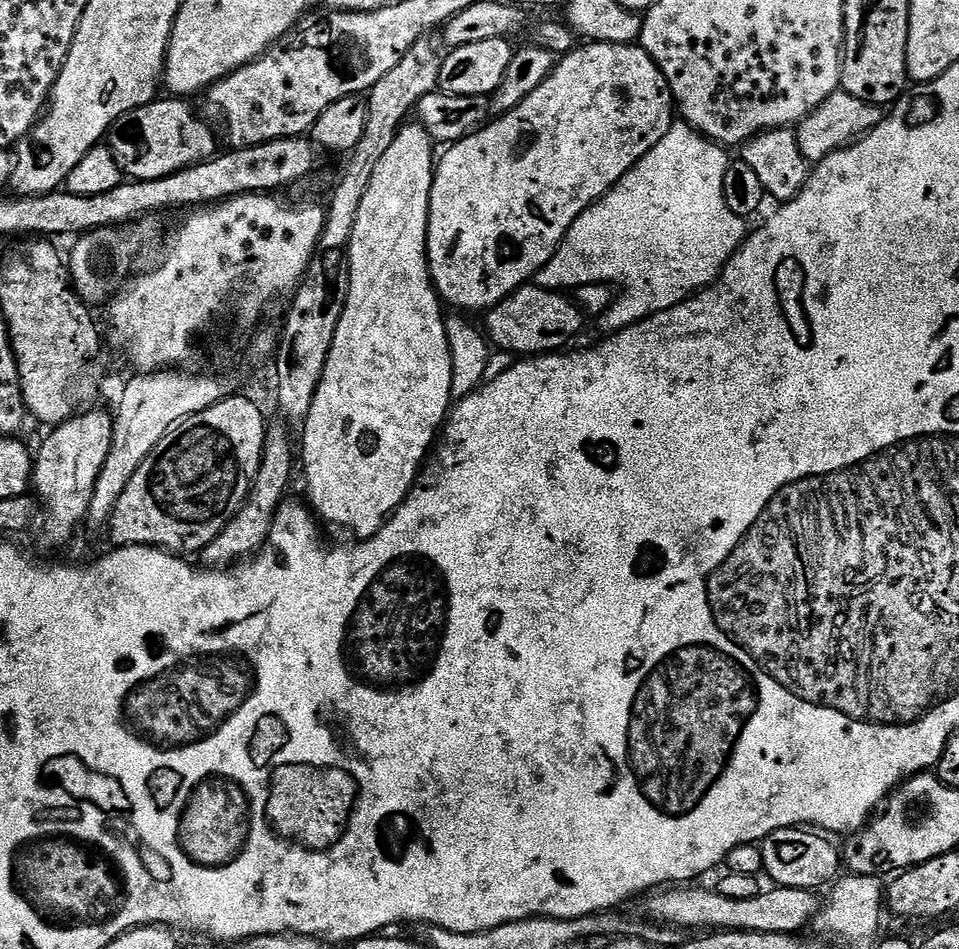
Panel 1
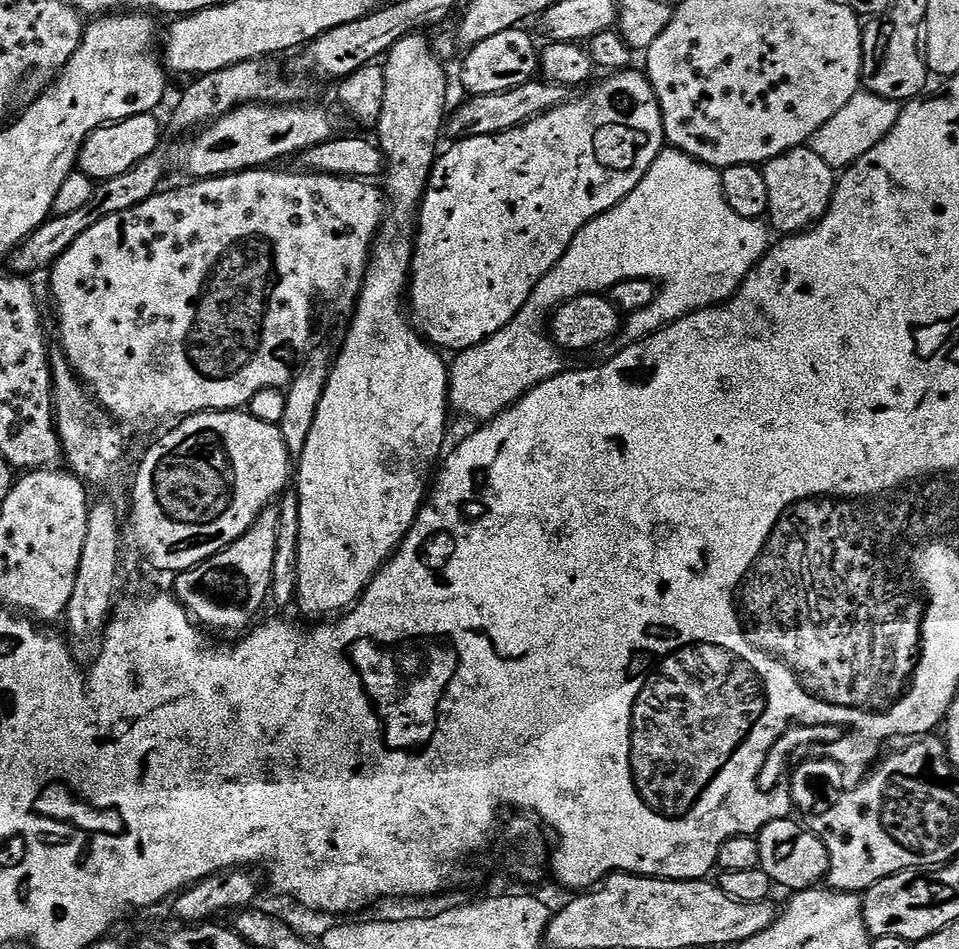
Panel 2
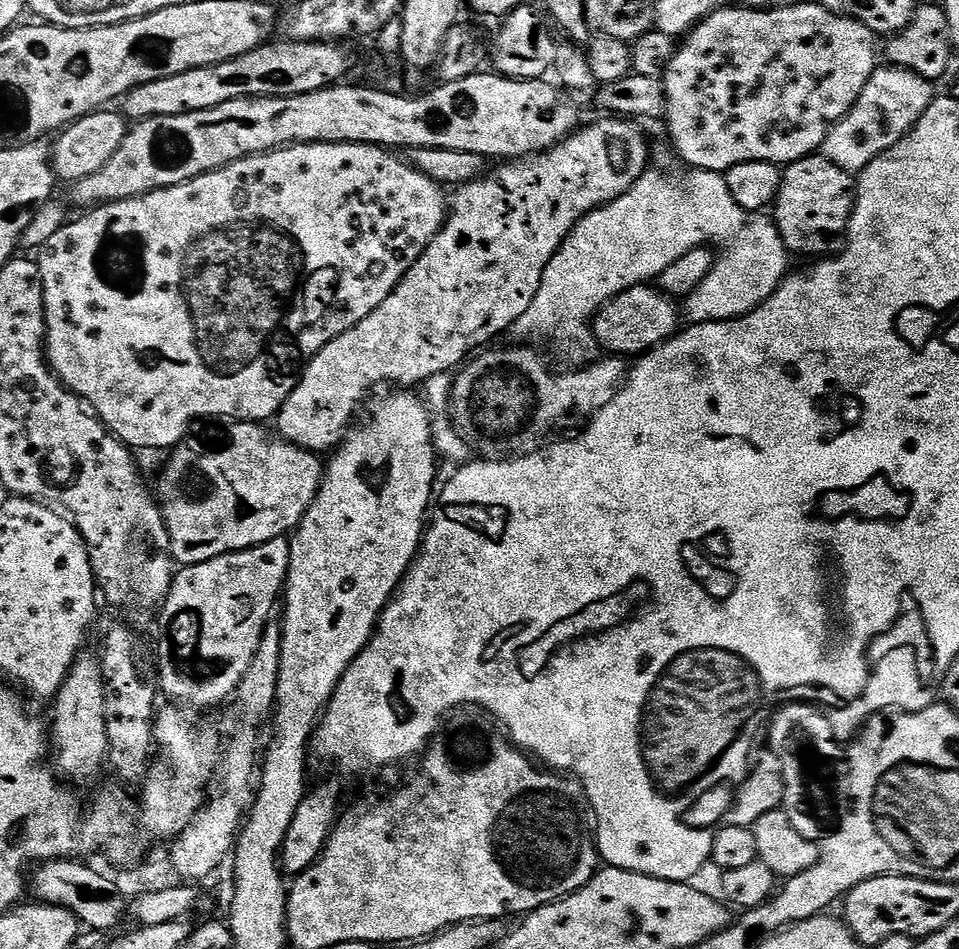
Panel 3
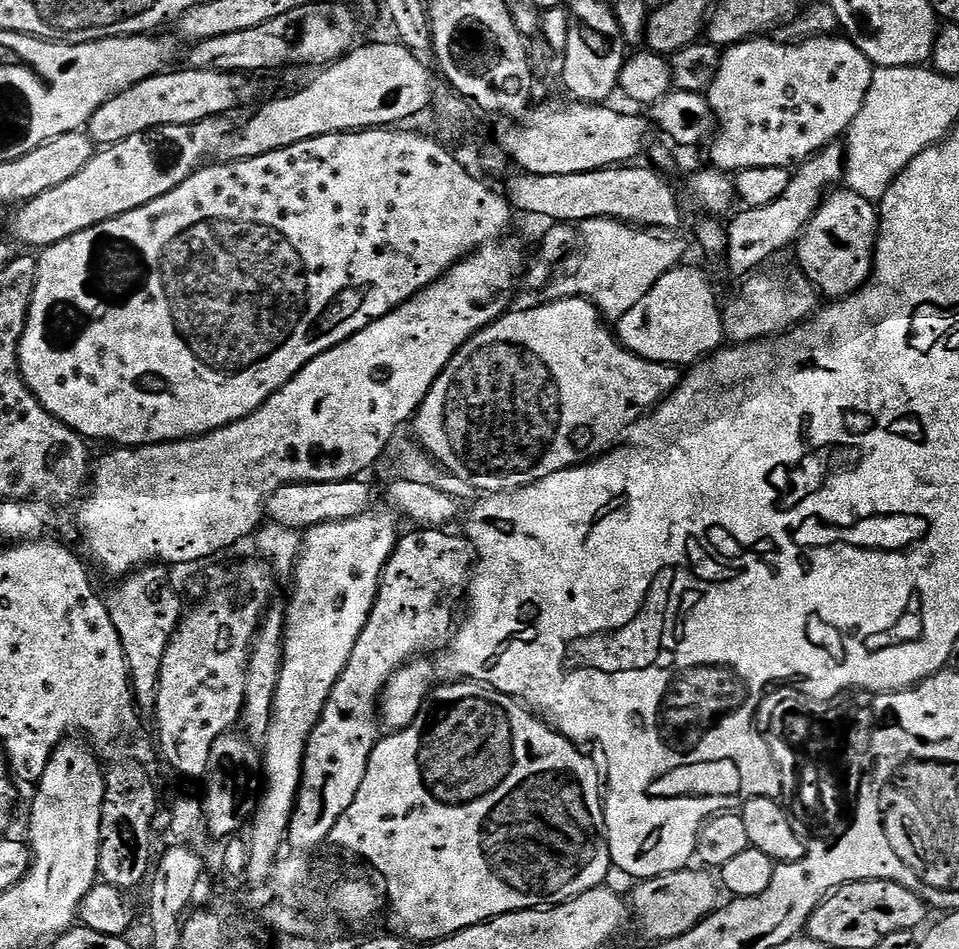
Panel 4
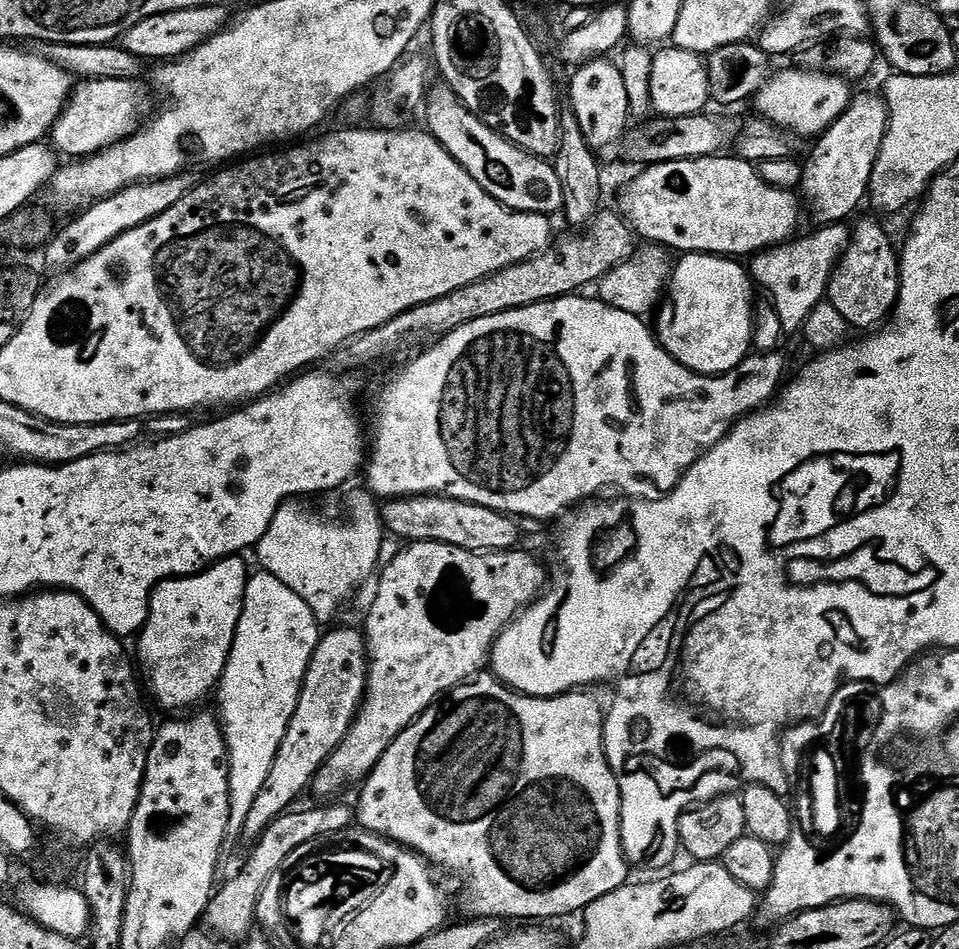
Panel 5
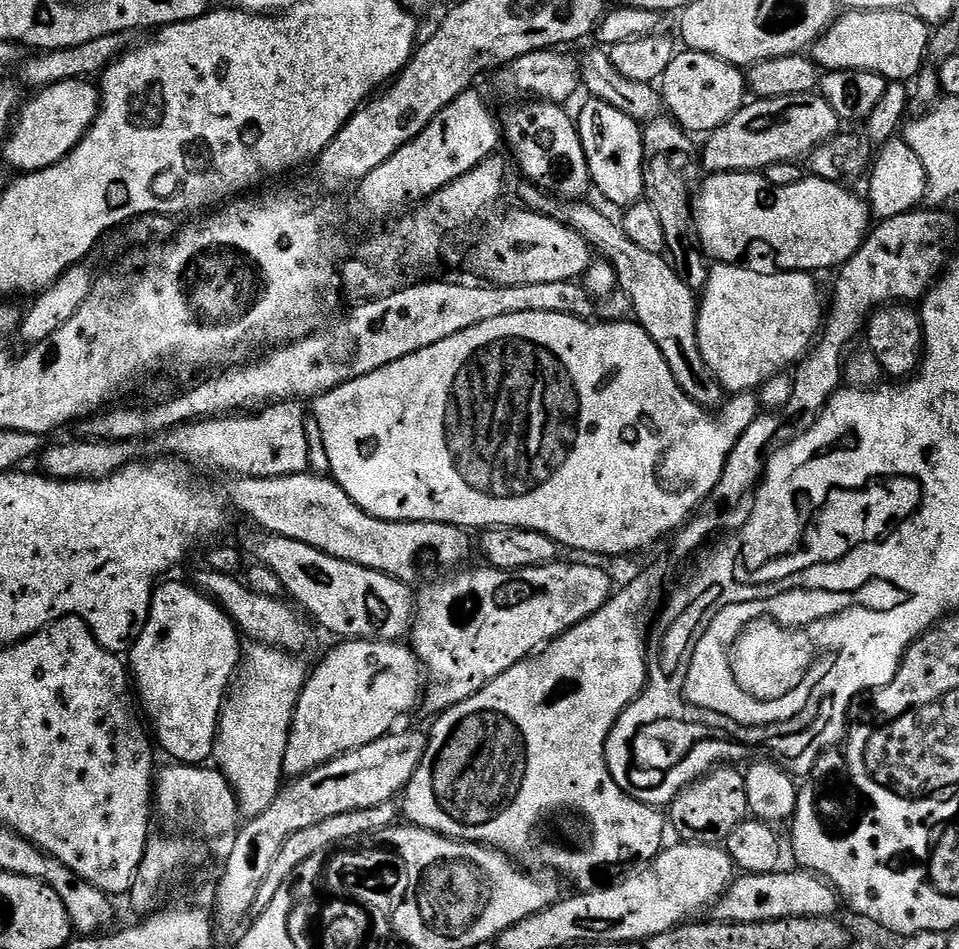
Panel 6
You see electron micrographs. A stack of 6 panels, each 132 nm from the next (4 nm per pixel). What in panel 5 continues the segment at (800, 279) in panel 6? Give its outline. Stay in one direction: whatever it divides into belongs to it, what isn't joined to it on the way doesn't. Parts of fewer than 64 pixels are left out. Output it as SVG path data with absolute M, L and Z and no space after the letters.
M690 252L679 257L676 269L671 269L670 279L666 284L666 295L655 313L656 324L654 323L654 335L660 342L660 346L665 348L670 355L682 366L686 366L692 372L699 372L702 376L722 376L730 370L738 367L743 360L753 351L753 317L754 301L752 302L752 290L754 291L754 281L750 275L749 269L744 268L739 259L729 258L727 256L713 256L711 252Z

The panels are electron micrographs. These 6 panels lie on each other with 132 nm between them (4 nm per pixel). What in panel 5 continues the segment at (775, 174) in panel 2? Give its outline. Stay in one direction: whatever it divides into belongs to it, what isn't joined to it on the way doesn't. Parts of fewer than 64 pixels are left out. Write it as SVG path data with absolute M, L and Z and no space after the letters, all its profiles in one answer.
M860 220L851 229L852 238L848 244L848 248L844 250L843 255L840 258L839 264L832 272L832 279L828 283L827 297L826 300L834 306L834 309L838 310L839 314L842 314L842 318L845 319L848 325L853 329L856 328L868 328L864 330L876 330L881 327L893 315L896 300L900 296L900 261L898 259L897 249L892 249L892 240L884 233L884 228L876 220Z

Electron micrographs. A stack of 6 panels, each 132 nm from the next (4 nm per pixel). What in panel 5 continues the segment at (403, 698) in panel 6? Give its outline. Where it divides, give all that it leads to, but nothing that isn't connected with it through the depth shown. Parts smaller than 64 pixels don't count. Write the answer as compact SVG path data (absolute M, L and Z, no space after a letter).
M337 628L331 629L332 632L327 631L321 637L309 662L297 708L264 787L246 818L242 831L244 838L259 839L270 822L293 805L291 803L307 785L309 787L313 783L317 770L344 740L353 718L359 712L368 679L367 641L359 629Z

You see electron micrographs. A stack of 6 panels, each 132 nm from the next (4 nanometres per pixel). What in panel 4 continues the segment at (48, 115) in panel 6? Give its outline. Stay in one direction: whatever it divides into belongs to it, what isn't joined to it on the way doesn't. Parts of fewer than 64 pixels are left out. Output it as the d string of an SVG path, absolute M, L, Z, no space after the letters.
M189 68L184 72L172 71L165 70L158 76L146 78L102 105L86 125L93 145L117 144L148 128L193 124L209 116L223 117L228 114L224 112L246 103L252 96L253 77L242 72L206 72Z

